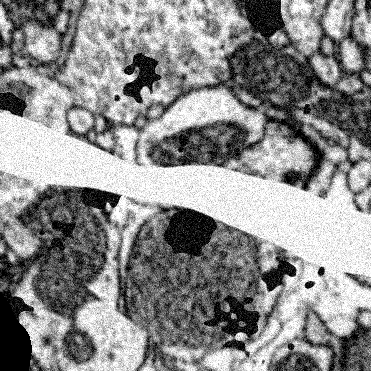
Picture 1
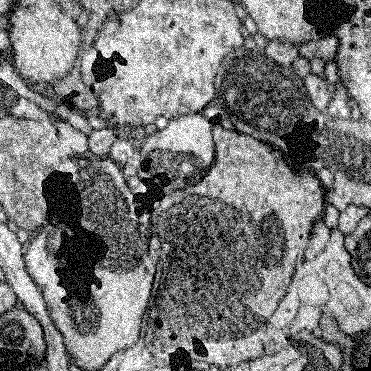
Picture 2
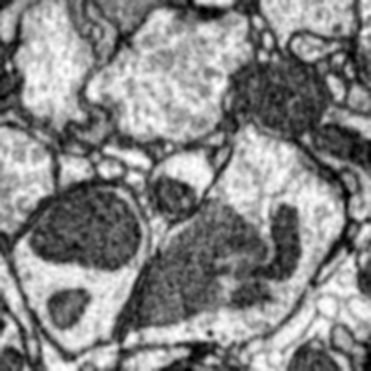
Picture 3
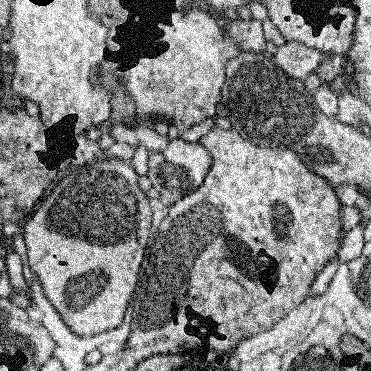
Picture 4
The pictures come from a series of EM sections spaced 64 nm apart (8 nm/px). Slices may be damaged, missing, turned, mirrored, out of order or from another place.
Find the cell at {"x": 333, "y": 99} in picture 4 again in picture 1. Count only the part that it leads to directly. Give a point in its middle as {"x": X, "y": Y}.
{"x": 328, "y": 69}

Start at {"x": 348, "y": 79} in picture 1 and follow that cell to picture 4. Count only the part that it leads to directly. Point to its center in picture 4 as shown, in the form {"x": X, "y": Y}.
{"x": 352, "y": 111}

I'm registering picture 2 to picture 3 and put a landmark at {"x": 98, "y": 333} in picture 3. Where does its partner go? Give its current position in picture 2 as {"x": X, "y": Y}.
{"x": 120, "y": 334}

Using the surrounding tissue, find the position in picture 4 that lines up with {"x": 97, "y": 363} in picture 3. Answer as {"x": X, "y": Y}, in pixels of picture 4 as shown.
{"x": 109, "y": 352}

